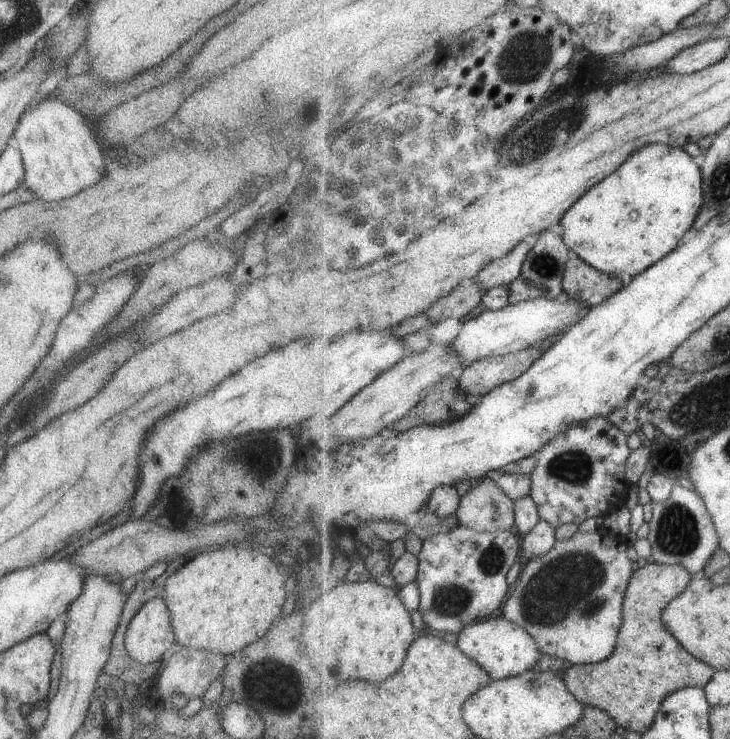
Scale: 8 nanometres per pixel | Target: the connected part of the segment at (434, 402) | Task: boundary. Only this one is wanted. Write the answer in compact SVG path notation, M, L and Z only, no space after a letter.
M449 375L438 382L415 409L398 420L395 428L402 433L416 426L450 423L469 414L475 402L477 399L462 390L459 380Z

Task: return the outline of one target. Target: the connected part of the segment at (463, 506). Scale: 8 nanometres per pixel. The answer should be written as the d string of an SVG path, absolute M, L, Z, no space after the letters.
M487 476L462 496L456 524L478 533L511 531L515 526L515 507L516 502Z

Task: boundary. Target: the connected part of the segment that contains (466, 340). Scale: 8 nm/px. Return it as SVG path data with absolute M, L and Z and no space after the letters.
M569 295L567 297L566 301L558 297L535 297L509 304L496 311L489 309L464 323L453 342L454 351L460 354L461 360L467 367L484 358L522 351L535 347L542 340L547 340L551 336L561 336L562 333L565 334L571 327L582 321L592 309L575 297Z

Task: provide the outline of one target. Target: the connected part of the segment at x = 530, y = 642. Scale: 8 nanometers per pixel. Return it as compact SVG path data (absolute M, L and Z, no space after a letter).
M503 614L466 626L460 632L456 645L474 658L490 674L493 681L511 678L531 670L544 655L535 636Z

